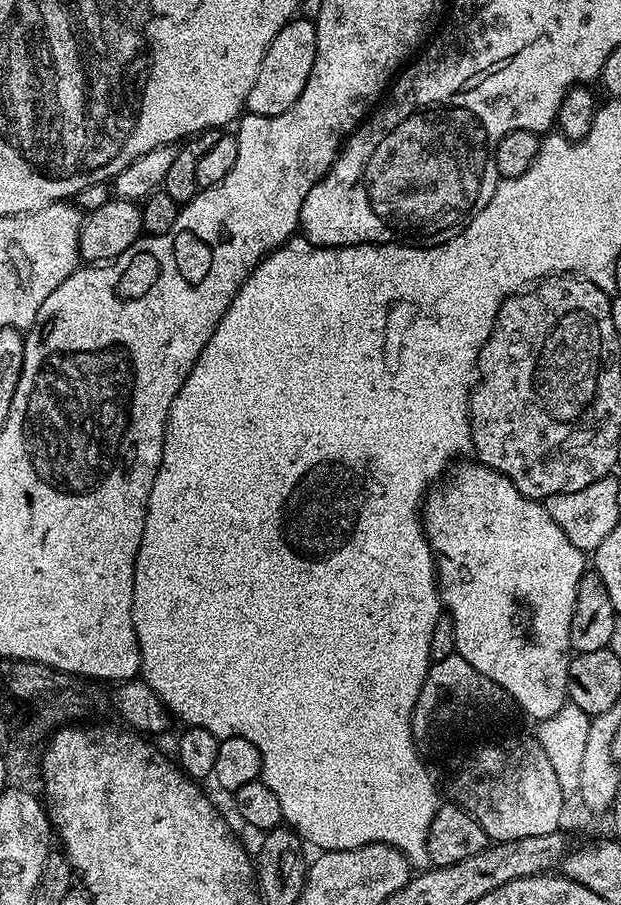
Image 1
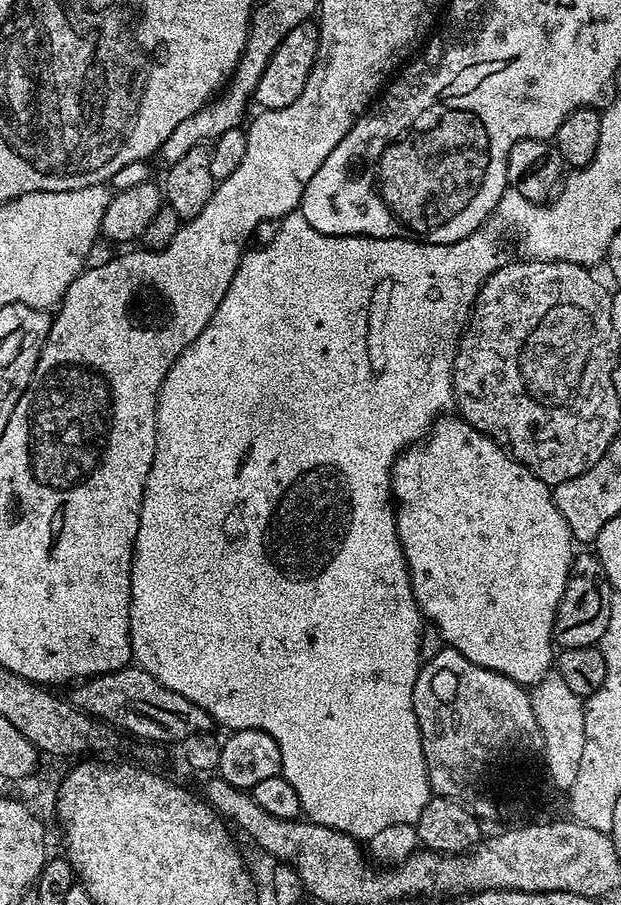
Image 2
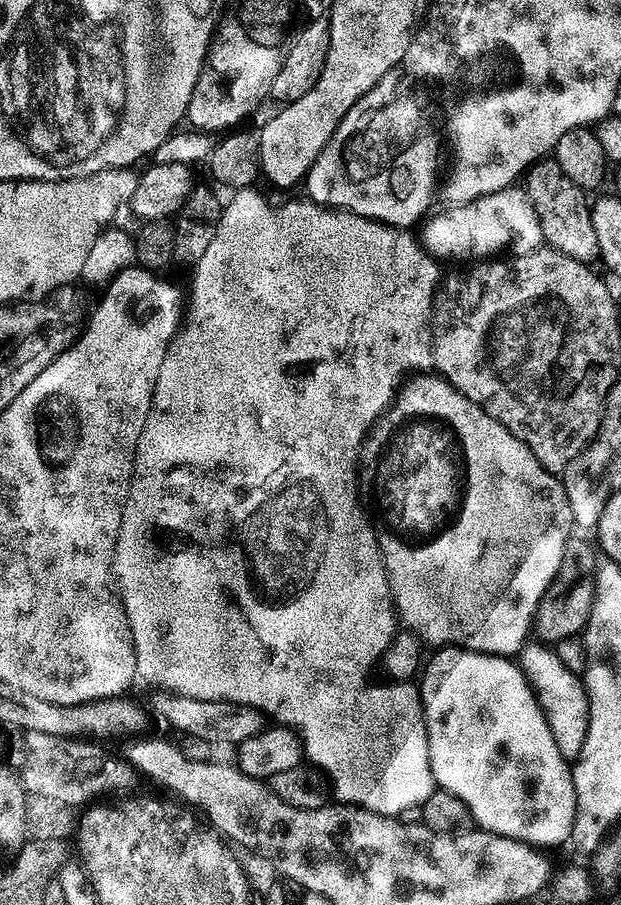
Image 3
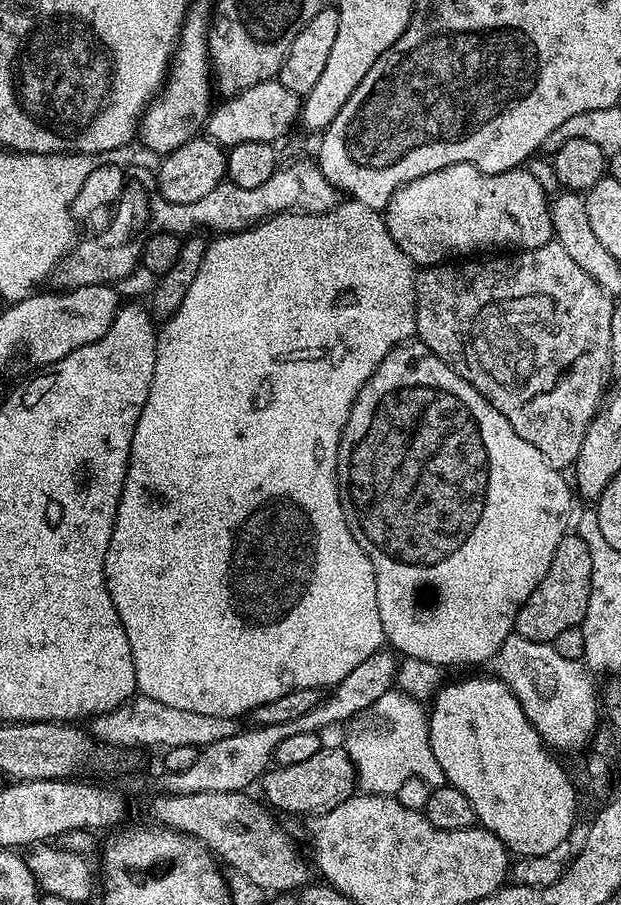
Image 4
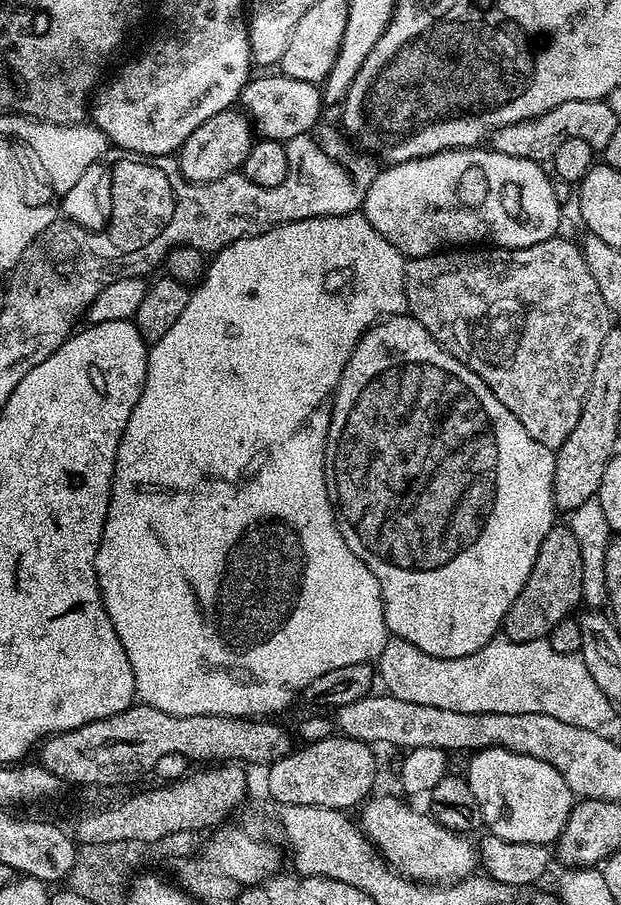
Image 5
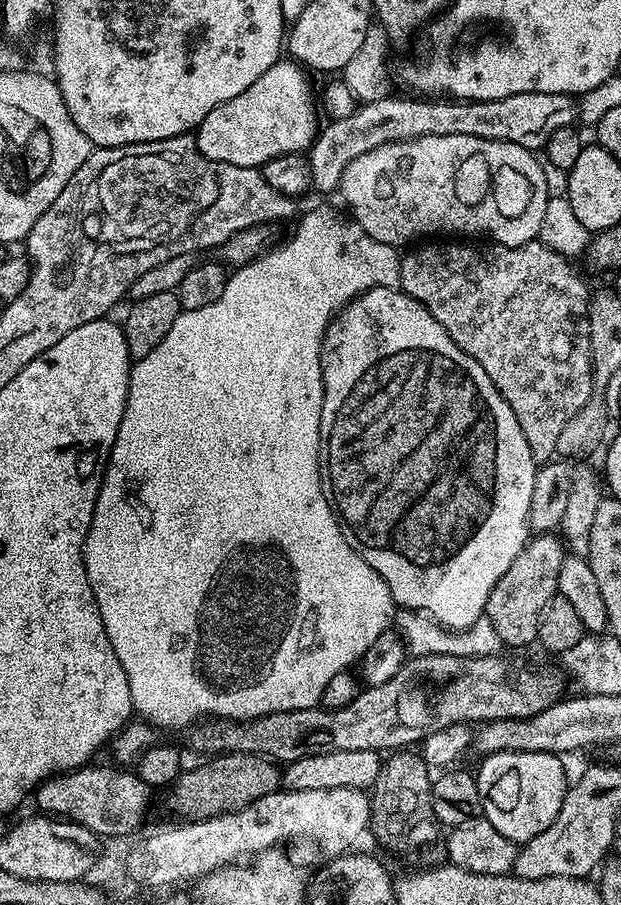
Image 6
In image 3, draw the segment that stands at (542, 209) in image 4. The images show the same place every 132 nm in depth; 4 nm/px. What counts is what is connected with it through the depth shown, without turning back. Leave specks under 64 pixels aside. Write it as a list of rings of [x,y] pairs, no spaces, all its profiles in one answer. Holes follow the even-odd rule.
[[[509,186],[469,204],[437,211],[423,228],[424,247],[440,258],[457,256],[458,259],[464,260],[467,256],[476,256],[472,258],[496,258],[501,254],[521,256],[530,254],[544,244],[538,214],[534,214],[534,206],[527,192],[520,186]]]

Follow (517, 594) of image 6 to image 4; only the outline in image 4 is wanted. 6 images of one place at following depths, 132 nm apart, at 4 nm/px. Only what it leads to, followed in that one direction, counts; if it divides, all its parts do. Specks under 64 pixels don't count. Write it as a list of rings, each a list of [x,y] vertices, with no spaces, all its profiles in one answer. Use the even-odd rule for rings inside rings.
[[[565,534],[558,542],[558,550],[554,550],[550,570],[518,610],[515,635],[530,642],[551,644],[562,630],[579,628],[586,618],[586,602],[590,602],[590,550],[580,536]]]

